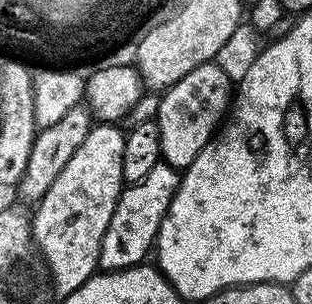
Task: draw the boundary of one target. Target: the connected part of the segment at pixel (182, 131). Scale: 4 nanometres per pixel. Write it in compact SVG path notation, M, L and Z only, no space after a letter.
M215 61L197 66L162 95L156 122L160 129L163 160L179 171L199 155L204 145L217 134L221 121L229 110L234 87L229 77Z

